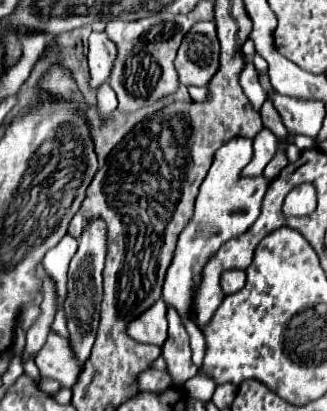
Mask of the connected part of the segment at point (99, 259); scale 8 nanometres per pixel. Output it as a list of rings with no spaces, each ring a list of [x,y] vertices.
[[[92,221],[86,225],[80,247],[76,255],[70,261],[68,269],[68,295],[64,301],[64,311],[68,319],[68,339],[70,347],[80,361],[80,365],[86,363],[90,357],[96,329],[98,329],[98,317],[100,317],[100,301],[102,301],[102,269],[104,269],[104,257],[106,257],[106,225],[102,221]]]

